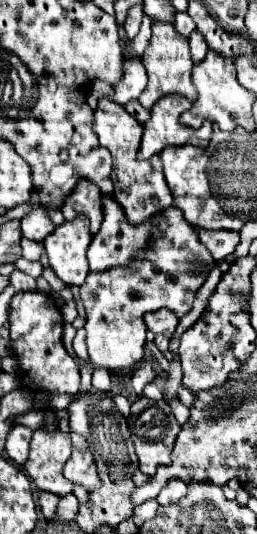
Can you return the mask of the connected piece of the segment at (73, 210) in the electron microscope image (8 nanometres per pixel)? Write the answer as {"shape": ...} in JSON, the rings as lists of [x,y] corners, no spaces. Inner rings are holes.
{"shape":[[[79,181],[77,189],[73,189],[69,197],[65,197],[65,205],[61,207],[61,211],[63,215],[67,215],[67,219],[77,217],[79,213],[87,215],[87,219],[91,221],[91,233],[95,235],[99,229],[99,221],[103,219],[101,191],[91,181]]]}

